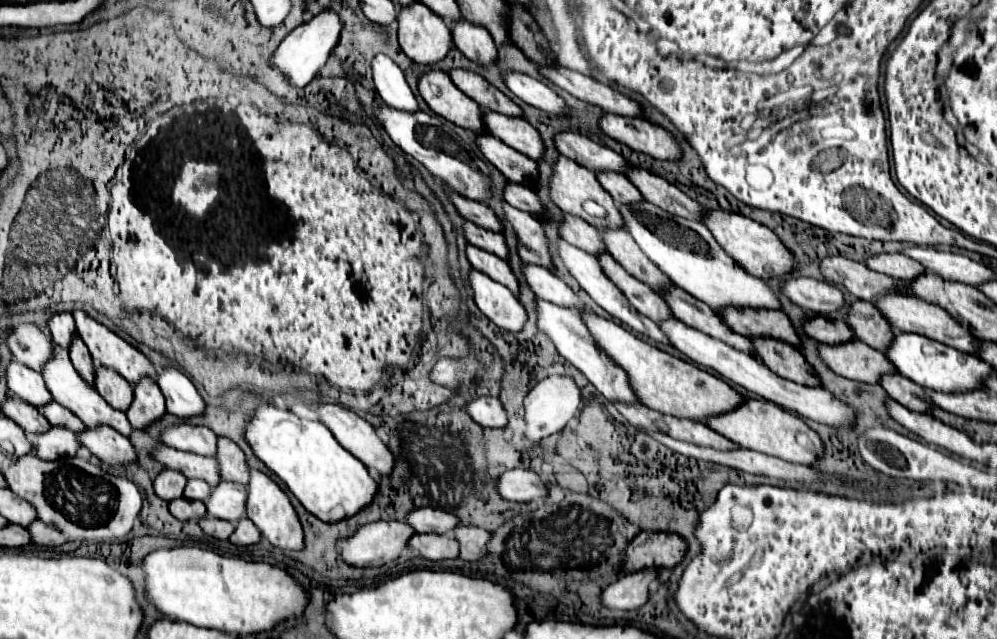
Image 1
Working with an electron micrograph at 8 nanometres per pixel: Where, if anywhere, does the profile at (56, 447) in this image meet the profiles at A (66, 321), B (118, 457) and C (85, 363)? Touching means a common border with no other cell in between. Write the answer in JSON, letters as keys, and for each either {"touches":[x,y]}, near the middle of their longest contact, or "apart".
{"A":"apart","B":{"touches":[78,440]},"C":"apart"}

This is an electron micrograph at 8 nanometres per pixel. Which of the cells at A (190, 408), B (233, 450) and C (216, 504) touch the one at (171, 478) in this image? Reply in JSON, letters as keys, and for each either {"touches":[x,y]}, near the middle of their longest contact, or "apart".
{"A":"apart","B":"apart","C":"apart"}

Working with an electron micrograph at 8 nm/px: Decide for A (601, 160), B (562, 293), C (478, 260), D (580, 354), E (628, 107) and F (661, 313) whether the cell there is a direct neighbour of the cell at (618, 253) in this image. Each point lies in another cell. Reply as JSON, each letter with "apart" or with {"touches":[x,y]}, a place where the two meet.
{"A":"apart","B":"apart","C":"apart","D":"apart","E":"apart","F":{"touches":[634,276]}}

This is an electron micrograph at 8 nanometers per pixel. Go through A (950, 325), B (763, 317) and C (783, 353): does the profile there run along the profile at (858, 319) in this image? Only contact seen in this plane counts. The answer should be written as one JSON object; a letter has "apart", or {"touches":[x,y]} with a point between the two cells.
{"A":{"touches":[884,316]},"B":"apart","C":"apart"}

